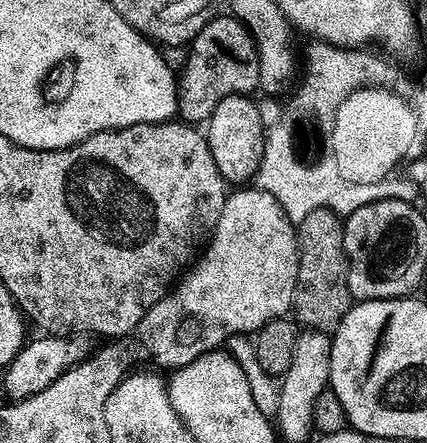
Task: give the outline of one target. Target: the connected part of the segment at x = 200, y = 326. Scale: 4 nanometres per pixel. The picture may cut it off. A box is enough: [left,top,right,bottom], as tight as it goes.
[138,191,300,370]

